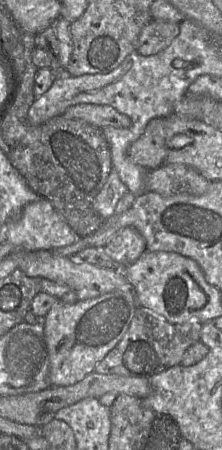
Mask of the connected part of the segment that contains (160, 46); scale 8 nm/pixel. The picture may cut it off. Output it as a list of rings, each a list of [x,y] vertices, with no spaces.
[[[152,19],[141,31],[136,50],[143,56],[159,53],[180,33],[180,23]]]

